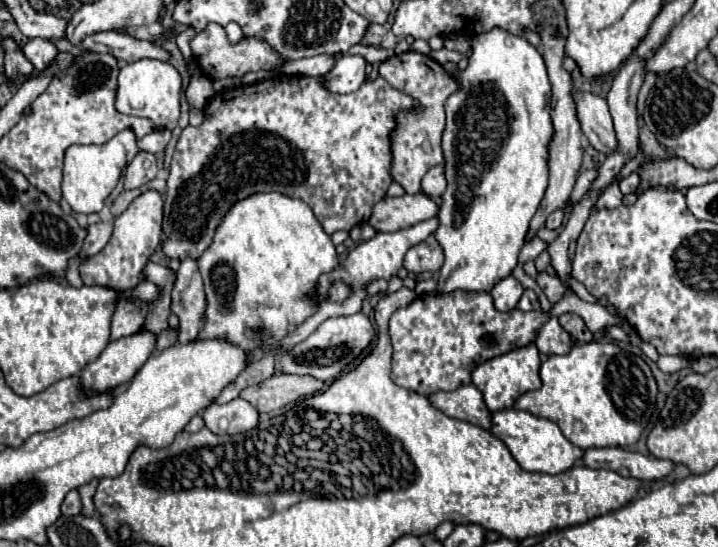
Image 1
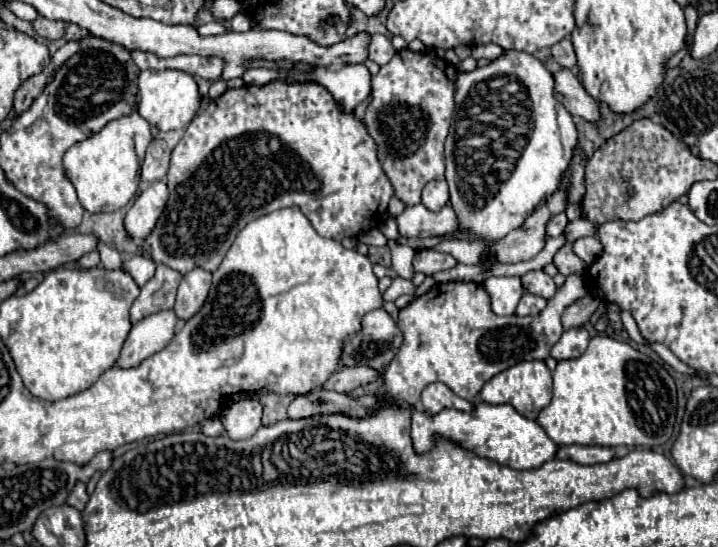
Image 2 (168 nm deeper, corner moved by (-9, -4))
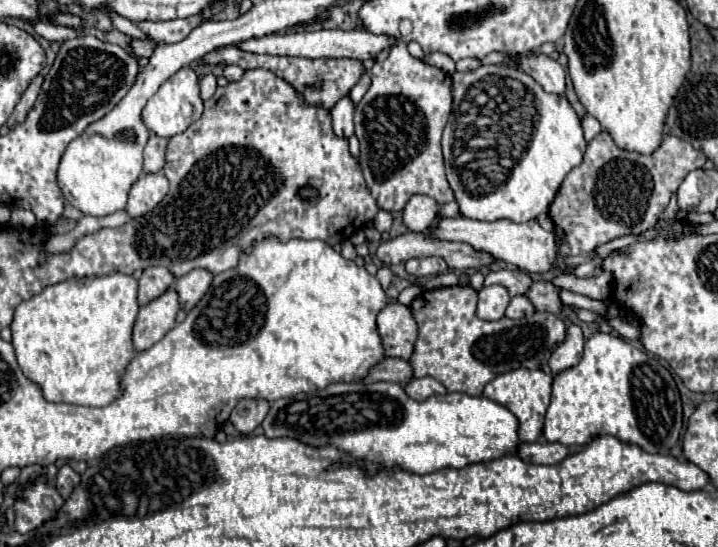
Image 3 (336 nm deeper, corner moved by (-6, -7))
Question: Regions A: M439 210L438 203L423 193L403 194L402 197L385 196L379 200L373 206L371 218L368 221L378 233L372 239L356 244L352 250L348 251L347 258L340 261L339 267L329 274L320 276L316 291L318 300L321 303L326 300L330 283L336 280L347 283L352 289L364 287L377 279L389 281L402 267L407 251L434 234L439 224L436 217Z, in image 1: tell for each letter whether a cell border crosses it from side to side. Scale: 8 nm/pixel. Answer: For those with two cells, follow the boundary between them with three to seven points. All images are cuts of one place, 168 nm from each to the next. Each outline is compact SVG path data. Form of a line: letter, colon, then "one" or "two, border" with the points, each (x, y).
A: two, border (435, 217), (432, 216), (399, 230), (378, 232)

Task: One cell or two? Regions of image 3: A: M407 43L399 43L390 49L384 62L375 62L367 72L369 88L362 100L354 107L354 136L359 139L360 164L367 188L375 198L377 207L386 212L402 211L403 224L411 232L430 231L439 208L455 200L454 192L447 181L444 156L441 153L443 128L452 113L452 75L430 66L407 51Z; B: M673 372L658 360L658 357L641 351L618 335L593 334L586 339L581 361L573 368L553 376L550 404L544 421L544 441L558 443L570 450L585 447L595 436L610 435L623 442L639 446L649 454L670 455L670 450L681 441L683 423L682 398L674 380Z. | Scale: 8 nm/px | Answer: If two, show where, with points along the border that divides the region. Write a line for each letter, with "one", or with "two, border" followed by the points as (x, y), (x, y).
A: two, border (440, 204), (429, 195), (417, 193), (404, 204), (402, 210)
B: one

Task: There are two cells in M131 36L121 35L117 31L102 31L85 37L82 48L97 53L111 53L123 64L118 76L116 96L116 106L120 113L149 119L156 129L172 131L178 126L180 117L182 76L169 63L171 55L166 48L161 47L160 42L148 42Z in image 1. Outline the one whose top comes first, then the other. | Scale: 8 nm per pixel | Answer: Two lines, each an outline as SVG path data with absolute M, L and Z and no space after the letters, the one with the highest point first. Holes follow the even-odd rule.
M102 31L85 37L82 48L97 53L111 53L121 64L146 58L164 62L169 62L171 59L169 51L161 47L160 42L148 42L131 36L121 35L117 31Z
M146 58L121 65L116 96L117 110L124 115L149 119L158 130L174 130L180 117L183 93L181 77L171 63L156 59Z

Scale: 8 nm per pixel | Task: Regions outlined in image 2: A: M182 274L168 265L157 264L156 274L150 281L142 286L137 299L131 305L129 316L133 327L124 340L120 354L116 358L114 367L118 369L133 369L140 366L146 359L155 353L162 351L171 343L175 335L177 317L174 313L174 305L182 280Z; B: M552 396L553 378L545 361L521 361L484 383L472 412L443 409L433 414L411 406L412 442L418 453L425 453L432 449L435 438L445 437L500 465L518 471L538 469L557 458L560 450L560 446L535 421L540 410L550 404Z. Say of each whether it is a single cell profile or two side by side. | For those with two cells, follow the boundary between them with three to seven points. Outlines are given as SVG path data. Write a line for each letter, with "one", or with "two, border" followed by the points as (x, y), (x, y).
A: two, border (172, 310), (160, 310), (142, 318), (133, 325)
B: two, border (477, 401), (481, 400), (490, 404), (508, 404), (521, 414), (534, 420)

